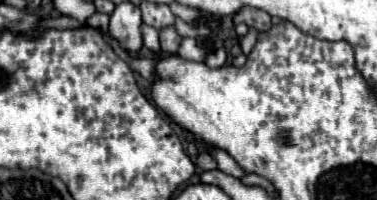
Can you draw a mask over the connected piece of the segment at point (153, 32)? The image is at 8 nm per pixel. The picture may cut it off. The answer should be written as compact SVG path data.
M143 23L143 27L141 27L141 31L143 31L143 45L145 45L147 49L159 53L159 51L161 51L161 49L159 49L159 31L157 31L155 27L145 25L145 23Z

